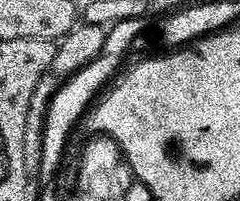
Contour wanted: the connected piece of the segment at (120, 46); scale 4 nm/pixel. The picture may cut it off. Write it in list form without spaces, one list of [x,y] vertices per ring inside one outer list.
[[[142,18],[126,19],[120,23],[112,23],[111,26],[107,28],[105,45],[101,49],[99,56],[89,65],[85,65],[76,75],[72,75],[71,78],[60,87],[58,93],[51,98],[51,103],[47,107],[47,114],[45,116],[43,152],[39,158],[39,169],[37,172],[37,178],[41,181],[40,184],[51,185],[55,183],[55,170],[59,167],[59,158],[63,155],[63,146],[67,143],[67,134],[70,133],[71,126],[73,126],[78,119],[80,121],[81,116],[88,110],[89,104],[100,94],[99,86],[101,86],[111,74],[114,76],[116,72],[120,70],[119,62],[122,61],[123,54],[128,54],[128,52],[131,51],[134,39],[148,30],[146,28],[147,22],[148,20],[146,18]]]

